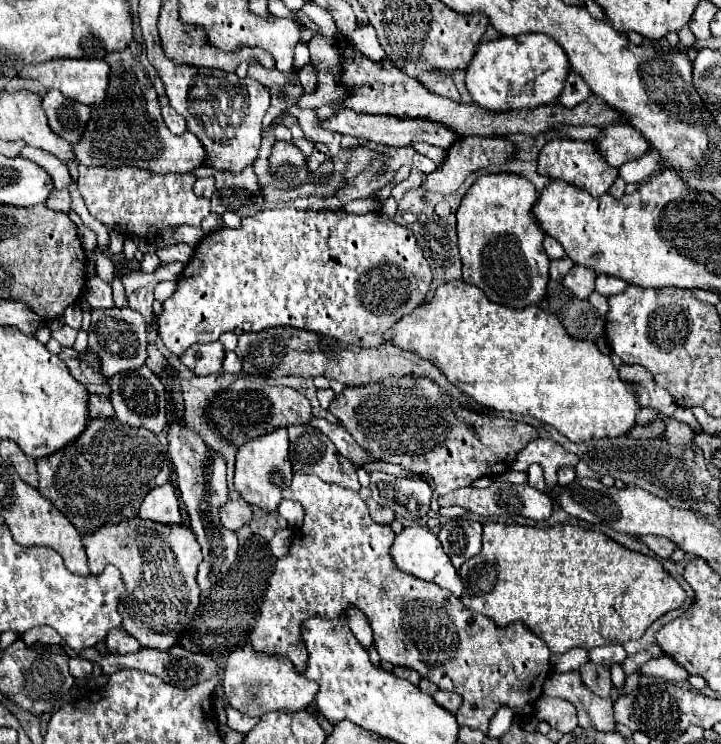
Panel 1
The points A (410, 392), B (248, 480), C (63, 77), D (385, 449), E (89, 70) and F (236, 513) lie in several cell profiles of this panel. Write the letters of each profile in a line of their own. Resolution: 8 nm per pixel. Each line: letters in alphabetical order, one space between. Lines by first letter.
A D
B
C E
F

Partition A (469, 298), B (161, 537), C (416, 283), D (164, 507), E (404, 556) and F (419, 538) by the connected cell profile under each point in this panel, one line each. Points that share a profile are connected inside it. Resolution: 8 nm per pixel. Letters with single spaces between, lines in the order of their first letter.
A
B
C
D
E F

